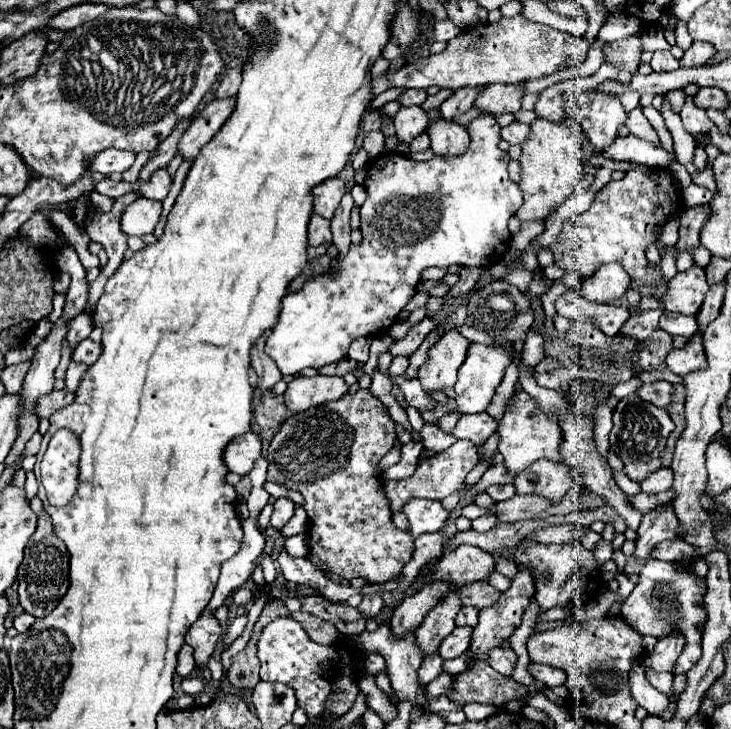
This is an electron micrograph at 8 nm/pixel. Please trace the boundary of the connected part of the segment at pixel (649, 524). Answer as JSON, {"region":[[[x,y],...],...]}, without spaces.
{"region":[[[662,505],[642,517],[642,523],[638,527],[638,539],[636,539],[636,549],[634,557],[636,561],[644,561],[650,557],[652,549],[666,539],[676,537],[676,527],[678,519],[674,515],[674,509],[670,505]]]}

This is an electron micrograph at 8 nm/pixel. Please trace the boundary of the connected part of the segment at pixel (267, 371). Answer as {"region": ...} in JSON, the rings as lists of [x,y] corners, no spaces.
{"region":[[[260,337],[260,341],[256,341],[256,345],[252,347],[252,369],[258,373],[258,389],[254,389],[256,403],[266,389],[274,387],[274,383],[282,379],[282,373],[280,369],[276,369],[276,363],[264,353],[264,341],[266,337]]]}

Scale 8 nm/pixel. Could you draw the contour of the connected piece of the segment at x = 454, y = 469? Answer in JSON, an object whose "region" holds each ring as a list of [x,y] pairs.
{"region":[[[456,441],[456,443],[450,445],[446,451],[438,453],[434,459],[430,459],[430,461],[426,461],[426,463],[420,463],[412,477],[402,479],[402,481],[382,481],[382,489],[384,489],[386,499],[390,501],[390,509],[392,509],[392,511],[402,511],[404,503],[406,503],[408,499],[414,499],[414,497],[442,501],[442,499],[448,497],[452,491],[456,491],[458,487],[462,487],[464,477],[476,467],[476,463],[478,463],[476,445],[474,445],[472,441]]]}

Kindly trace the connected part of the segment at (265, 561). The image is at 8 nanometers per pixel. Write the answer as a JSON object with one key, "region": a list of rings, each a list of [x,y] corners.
{"region":[[[264,553],[260,558],[260,565],[262,567],[266,583],[272,584],[276,578],[277,570],[271,556]]]}

